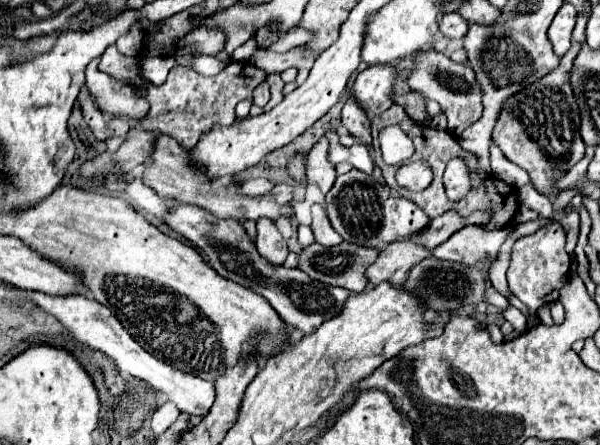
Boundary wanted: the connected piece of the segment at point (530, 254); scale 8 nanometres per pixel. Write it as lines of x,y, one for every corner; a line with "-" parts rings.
547,222
535,234
525,236
515,242
511,254
511,268
506,272
506,279
511,292
527,306
529,322
526,329
537,326
537,308
543,306
549,298
555,302
559,290
569,280
569,256
565,252
565,228
559,222

